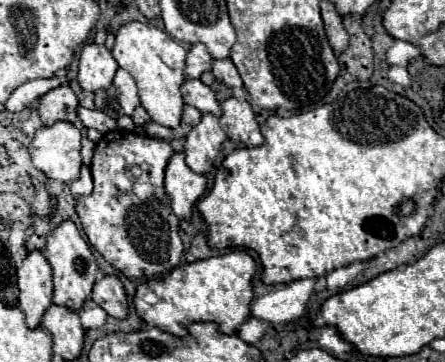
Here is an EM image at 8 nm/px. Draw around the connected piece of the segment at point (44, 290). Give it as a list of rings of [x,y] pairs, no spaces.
[[[42,250],[26,254],[18,268],[18,306],[26,314],[26,324],[36,328],[44,310],[52,304],[52,268]]]

